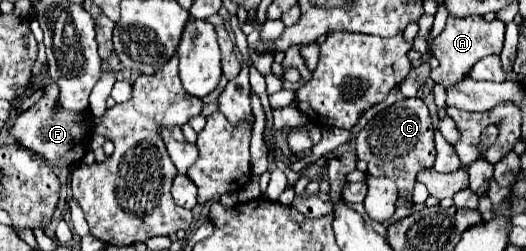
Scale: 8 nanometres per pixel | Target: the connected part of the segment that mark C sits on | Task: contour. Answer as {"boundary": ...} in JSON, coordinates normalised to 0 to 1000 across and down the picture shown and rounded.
{"boundary":[[[797,386],[762,394],[717,450],[702,490],[694,490],[675,546],[675,610],[698,649],[705,697],[747,705],[759,745],[759,785],[781,801],[789,697],[800,673],[819,673],[827,649],[827,570],[823,498],[808,410]]]}

